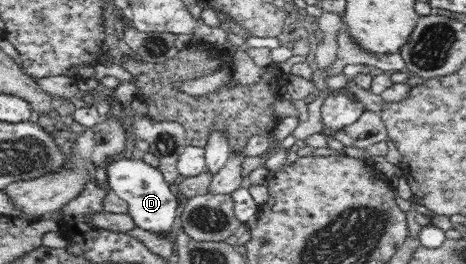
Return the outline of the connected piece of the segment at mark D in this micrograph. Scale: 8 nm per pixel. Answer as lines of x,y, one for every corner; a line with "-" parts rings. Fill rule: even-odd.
119,156
105,165
105,178
110,190
127,203
128,214
137,223
137,227
172,235
170,228
177,218
178,195
171,191
171,186
165,181
163,172
158,167
147,164
141,158

